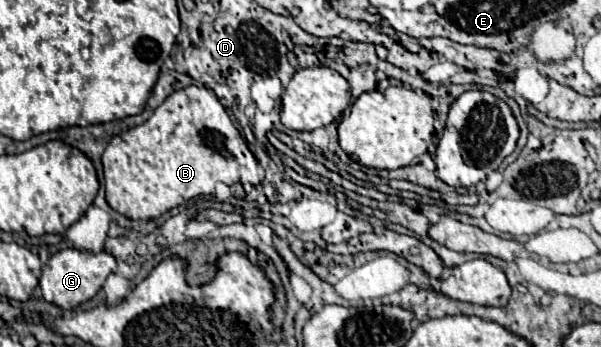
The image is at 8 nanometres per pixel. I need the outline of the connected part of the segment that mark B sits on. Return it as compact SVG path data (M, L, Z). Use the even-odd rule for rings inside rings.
M190 85L186 89L174 91L142 125L112 137L106 151L102 153L102 167L104 167L104 187L106 187L106 201L108 205L128 219L158 219L166 211L184 205L188 199L198 195L212 195L214 185L218 181L232 185L232 183L250 183L259 185L265 177L265 171L254 157L252 151L234 123L230 121L226 109L218 101L216 93L206 87ZM204 131L216 131L224 137L224 151L216 151L214 147L206 145Z

